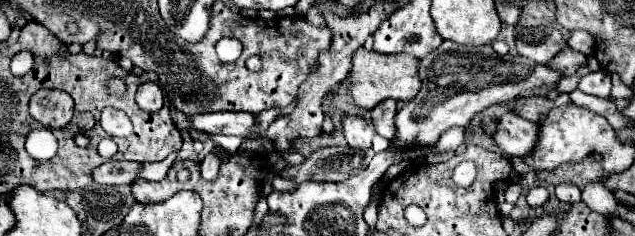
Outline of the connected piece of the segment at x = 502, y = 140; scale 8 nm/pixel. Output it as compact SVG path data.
M508 112L500 118L494 140L506 156L520 162L520 168L522 168L520 172L528 172L528 166L522 162L522 158L534 152L538 134L540 134L540 124Z

